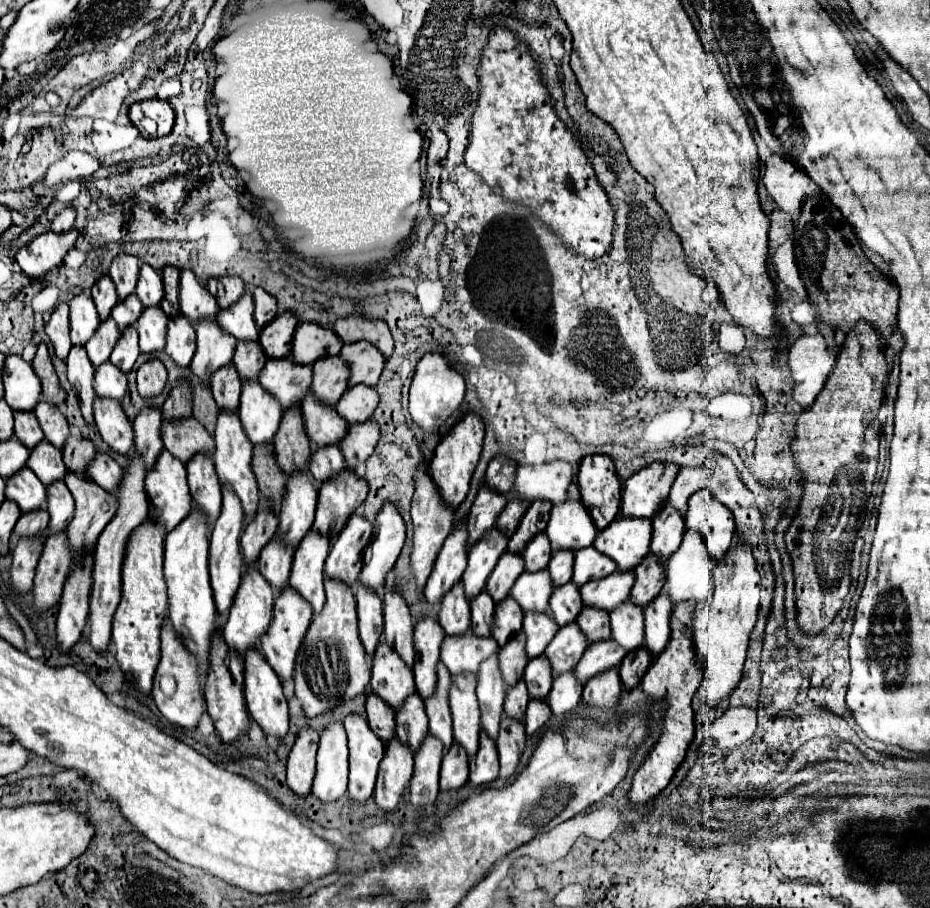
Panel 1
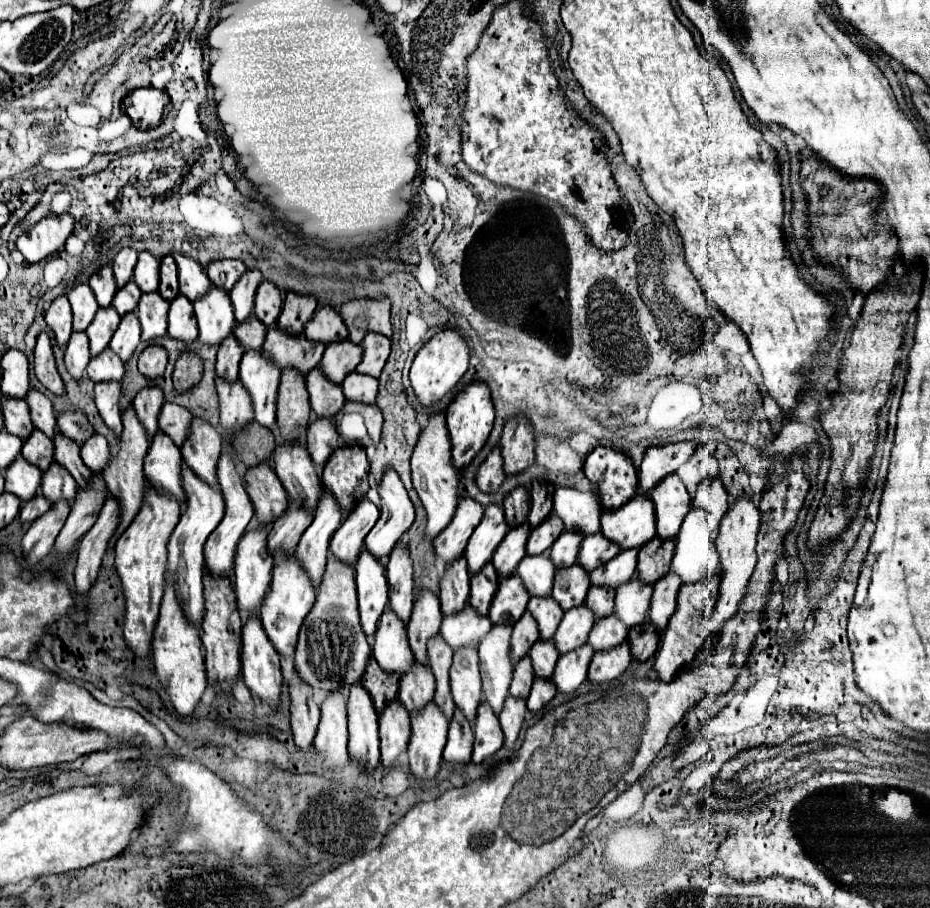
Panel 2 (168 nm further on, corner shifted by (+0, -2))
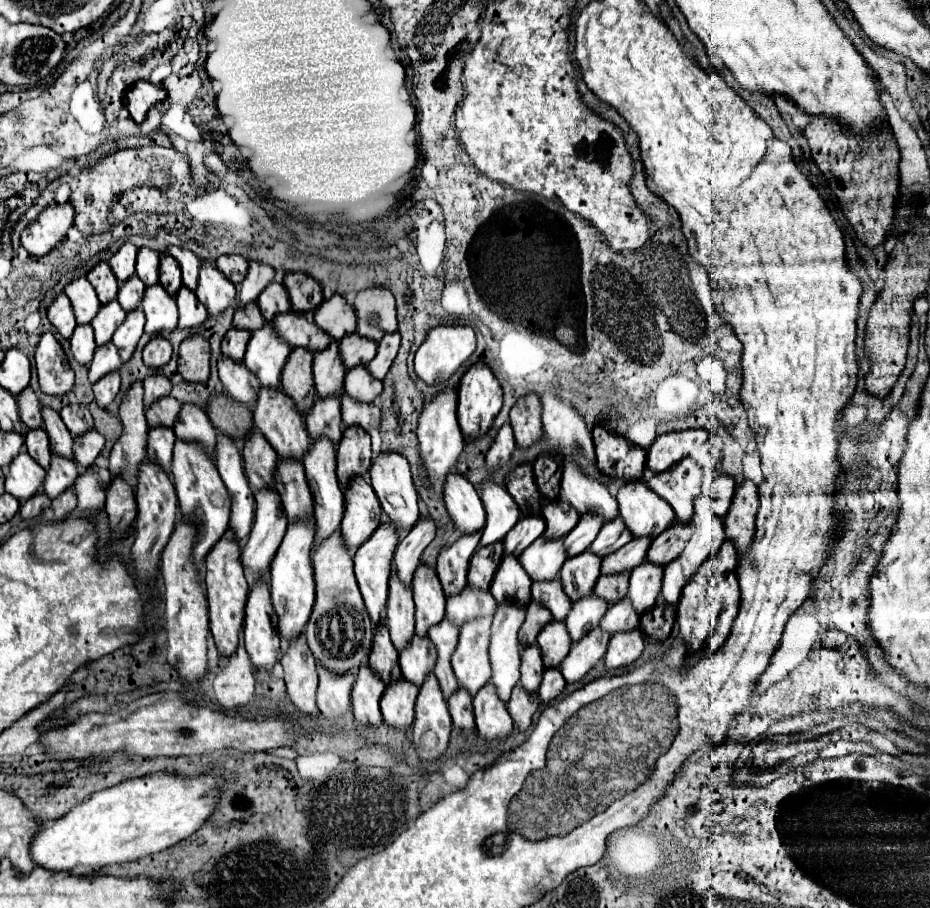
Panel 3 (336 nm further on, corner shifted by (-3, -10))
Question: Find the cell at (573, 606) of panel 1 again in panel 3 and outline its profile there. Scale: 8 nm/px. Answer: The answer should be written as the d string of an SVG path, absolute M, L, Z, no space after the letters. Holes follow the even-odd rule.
M582 552L574 558L568 558L560 570L560 582L566 596L576 602L592 594L596 580L600 576L600 558L592 552Z

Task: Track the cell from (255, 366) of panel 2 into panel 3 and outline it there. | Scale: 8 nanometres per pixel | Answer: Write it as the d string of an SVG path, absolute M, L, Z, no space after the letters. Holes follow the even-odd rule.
M268 322L264 328L252 332L244 364L260 380L262 388L276 390L280 386L280 374L290 352L292 348L278 338L278 334L272 330L272 322Z

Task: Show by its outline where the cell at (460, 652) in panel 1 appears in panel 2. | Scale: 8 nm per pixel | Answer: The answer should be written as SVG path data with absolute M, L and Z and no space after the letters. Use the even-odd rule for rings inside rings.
M467 602L461 612L443 616L441 634L443 634L445 642L447 642L453 650L457 650L457 648L461 648L461 646L465 646L465 644L479 644L481 638L485 636L485 632L489 632L489 628L491 628L489 616L479 614L479 612Z

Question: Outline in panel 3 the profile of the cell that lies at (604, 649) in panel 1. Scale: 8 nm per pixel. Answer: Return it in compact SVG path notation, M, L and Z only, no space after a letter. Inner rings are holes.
M624 598L618 604L612 604L608 608L604 618L600 620L600 628L604 628L604 632L614 636L616 632L632 632L634 628L638 628L638 622L640 622L640 616L632 608L630 600Z

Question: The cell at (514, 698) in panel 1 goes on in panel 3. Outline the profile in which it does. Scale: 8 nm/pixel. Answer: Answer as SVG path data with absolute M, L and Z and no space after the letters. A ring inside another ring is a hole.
M528 646L522 652L522 666L520 666L520 684L526 692L534 694L540 686L544 674L544 664L540 658L540 648L538 646Z

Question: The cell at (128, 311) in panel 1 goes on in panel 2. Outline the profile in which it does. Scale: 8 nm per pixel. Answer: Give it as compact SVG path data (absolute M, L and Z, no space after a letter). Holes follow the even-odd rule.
M129 280L129 284L125 284L125 288L119 288L119 290L117 290L117 294L115 294L115 298L113 298L113 306L117 308L119 316L125 316L125 312L135 310L139 298L141 298L139 286L137 286L133 280Z

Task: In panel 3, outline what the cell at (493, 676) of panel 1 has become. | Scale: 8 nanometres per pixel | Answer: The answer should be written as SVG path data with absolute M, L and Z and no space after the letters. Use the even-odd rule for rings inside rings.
M506 602L500 604L492 620L490 636L490 664L492 664L492 684L500 700L508 702L512 688L520 678L520 644L518 628L522 626L526 608Z

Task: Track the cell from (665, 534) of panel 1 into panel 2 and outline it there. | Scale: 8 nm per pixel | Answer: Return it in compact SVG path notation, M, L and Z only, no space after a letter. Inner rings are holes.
M677 472L667 474L665 480L661 480L653 492L649 492L649 496L653 498L657 510L657 536L667 540L675 538L683 518L691 510L691 498L685 484Z

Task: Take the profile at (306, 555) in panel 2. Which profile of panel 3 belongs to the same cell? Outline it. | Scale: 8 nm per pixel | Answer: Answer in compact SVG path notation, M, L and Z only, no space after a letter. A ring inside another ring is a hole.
M320 438L312 442L312 448L308 456L304 456L304 470L306 470L306 480L312 490L314 498L314 520L316 520L316 536L314 536L314 546L320 546L332 532L340 530L342 516L344 516L344 490L340 488L336 480L336 450L328 438Z

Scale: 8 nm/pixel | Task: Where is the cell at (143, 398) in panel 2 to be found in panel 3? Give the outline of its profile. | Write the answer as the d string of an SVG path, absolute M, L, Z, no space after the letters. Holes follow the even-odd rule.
M160 374L148 376L144 380L144 406L150 408L156 400L168 396L170 394L170 388L172 388L172 384L170 384L168 378L164 378Z

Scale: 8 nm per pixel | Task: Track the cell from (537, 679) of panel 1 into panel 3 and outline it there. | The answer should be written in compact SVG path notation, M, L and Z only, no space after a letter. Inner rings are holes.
M550 622L538 636L538 646L542 650L542 660L546 668L558 668L564 656L570 652L570 636L564 622Z

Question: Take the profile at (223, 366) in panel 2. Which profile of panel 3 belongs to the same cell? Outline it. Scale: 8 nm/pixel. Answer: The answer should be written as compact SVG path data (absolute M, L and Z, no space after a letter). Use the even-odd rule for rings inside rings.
M230 328L222 340L222 354L234 362L242 362L244 352L246 352L246 344L250 340L250 332L248 330L238 330L238 328Z

